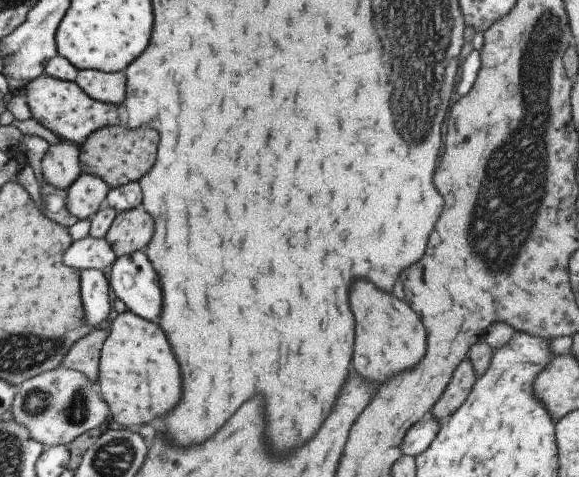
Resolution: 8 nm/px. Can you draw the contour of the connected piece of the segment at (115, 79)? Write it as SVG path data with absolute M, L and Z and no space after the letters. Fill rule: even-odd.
M78 70L77 85L95 101L119 106L125 99L125 72Z

